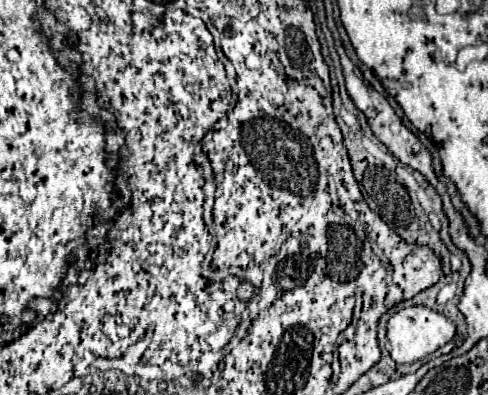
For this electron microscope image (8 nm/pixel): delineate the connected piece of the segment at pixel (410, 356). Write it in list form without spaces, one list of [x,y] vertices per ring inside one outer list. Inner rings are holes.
[[[412,306],[396,312],[388,320],[388,342],[390,342],[390,356],[396,364],[408,364],[416,362],[420,358],[426,358],[446,342],[450,342],[456,334],[456,326],[442,314],[424,308],[424,306]]]

